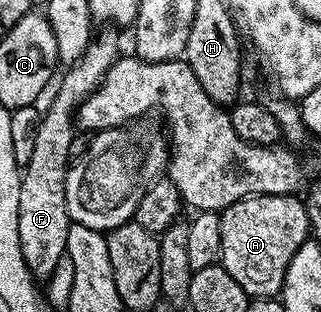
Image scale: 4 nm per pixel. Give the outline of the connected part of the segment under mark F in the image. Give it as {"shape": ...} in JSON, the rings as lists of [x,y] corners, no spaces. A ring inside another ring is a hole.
{"shape":[[[106,31],[110,32],[104,32],[101,36],[100,33],[93,35],[90,46],[86,46],[86,54],[82,54],[80,61],[65,71],[68,73],[61,78],[56,97],[49,102],[36,128],[28,165],[22,168],[18,190],[18,242],[30,274],[40,282],[54,275],[60,260],[62,264],[66,256],[66,234],[70,223],[66,210],[66,178],[76,111],[80,109],[80,103],[99,86],[122,52],[120,40],[114,34],[116,32]]]}

